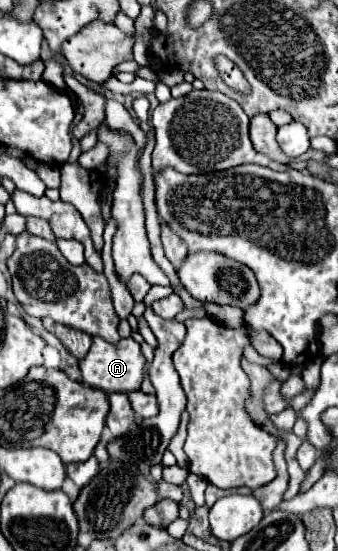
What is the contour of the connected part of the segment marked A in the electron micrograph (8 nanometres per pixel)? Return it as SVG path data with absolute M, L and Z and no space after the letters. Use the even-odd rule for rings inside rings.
M92 338L92 348L86 354L84 360L80 360L80 370L82 370L82 382L92 386L92 388L100 388L104 392L134 392L140 390L142 378L144 378L144 366L146 366L146 358L140 352L140 344L134 342L132 338L120 340L118 344L110 344L102 338Z

